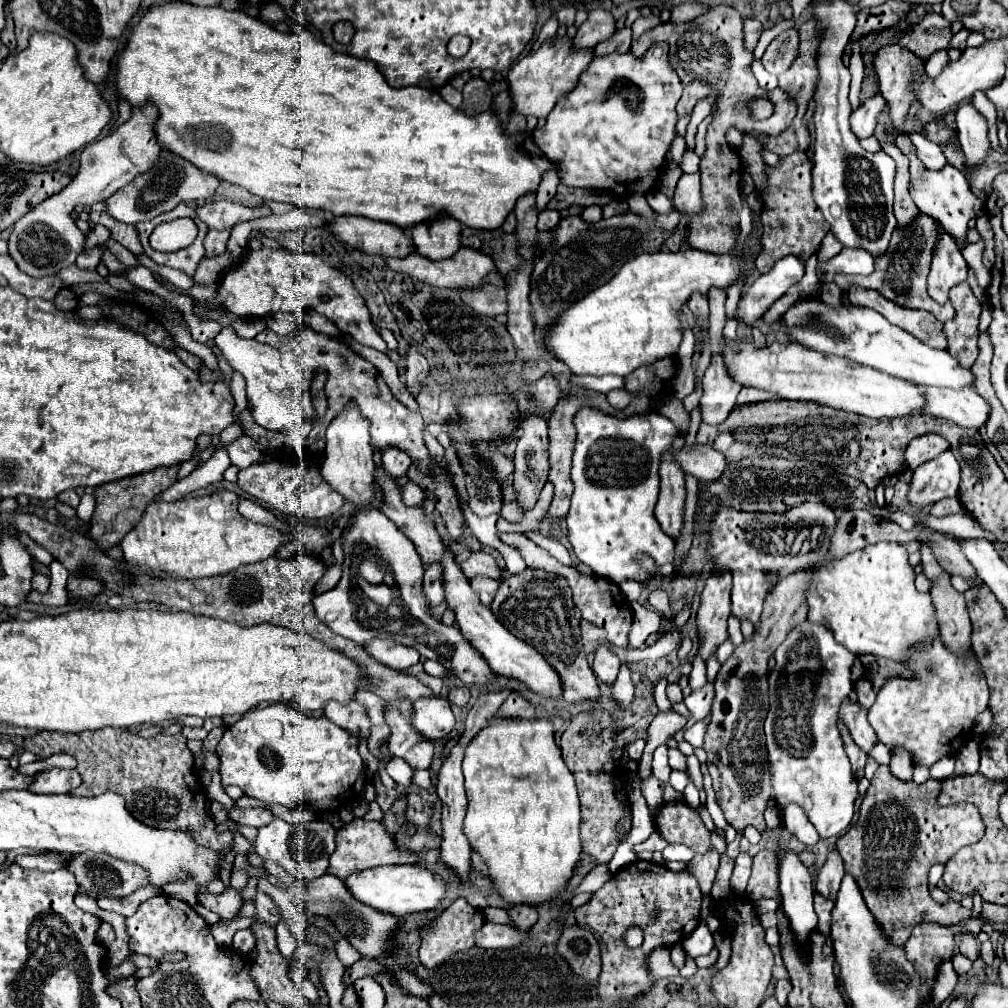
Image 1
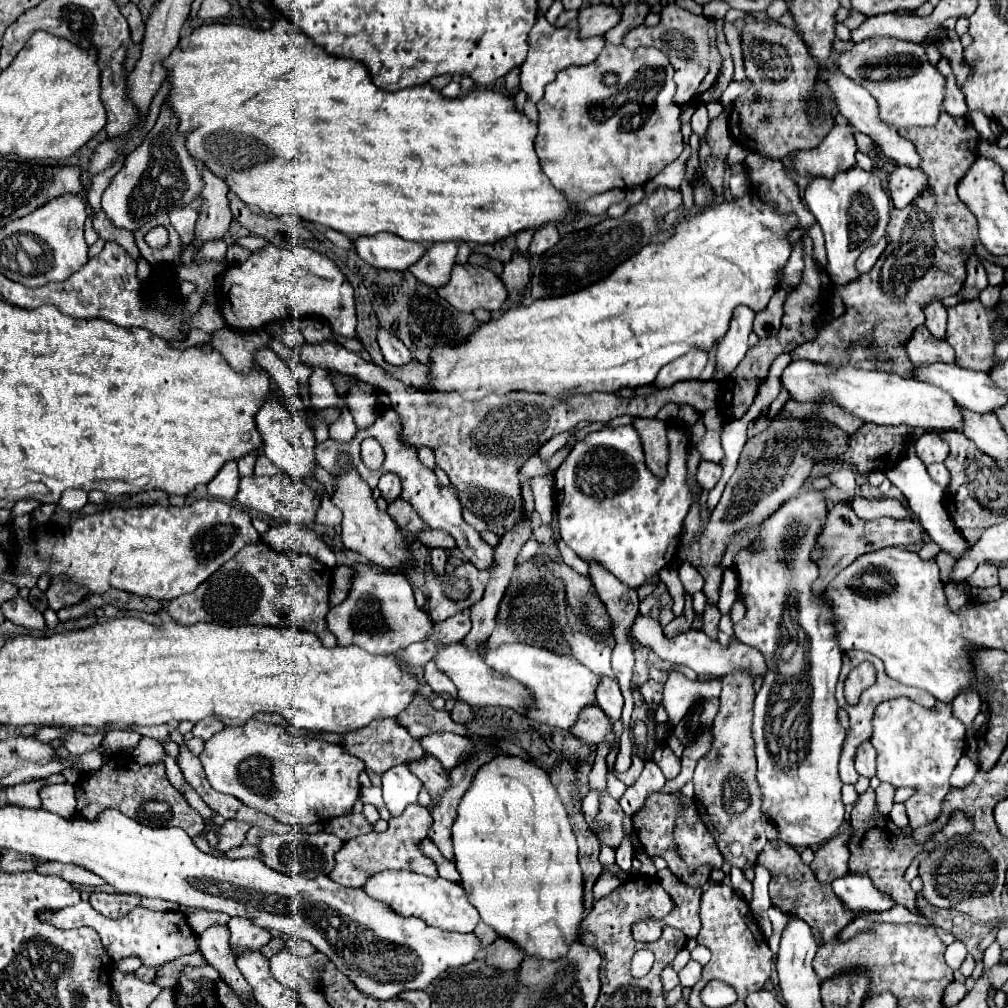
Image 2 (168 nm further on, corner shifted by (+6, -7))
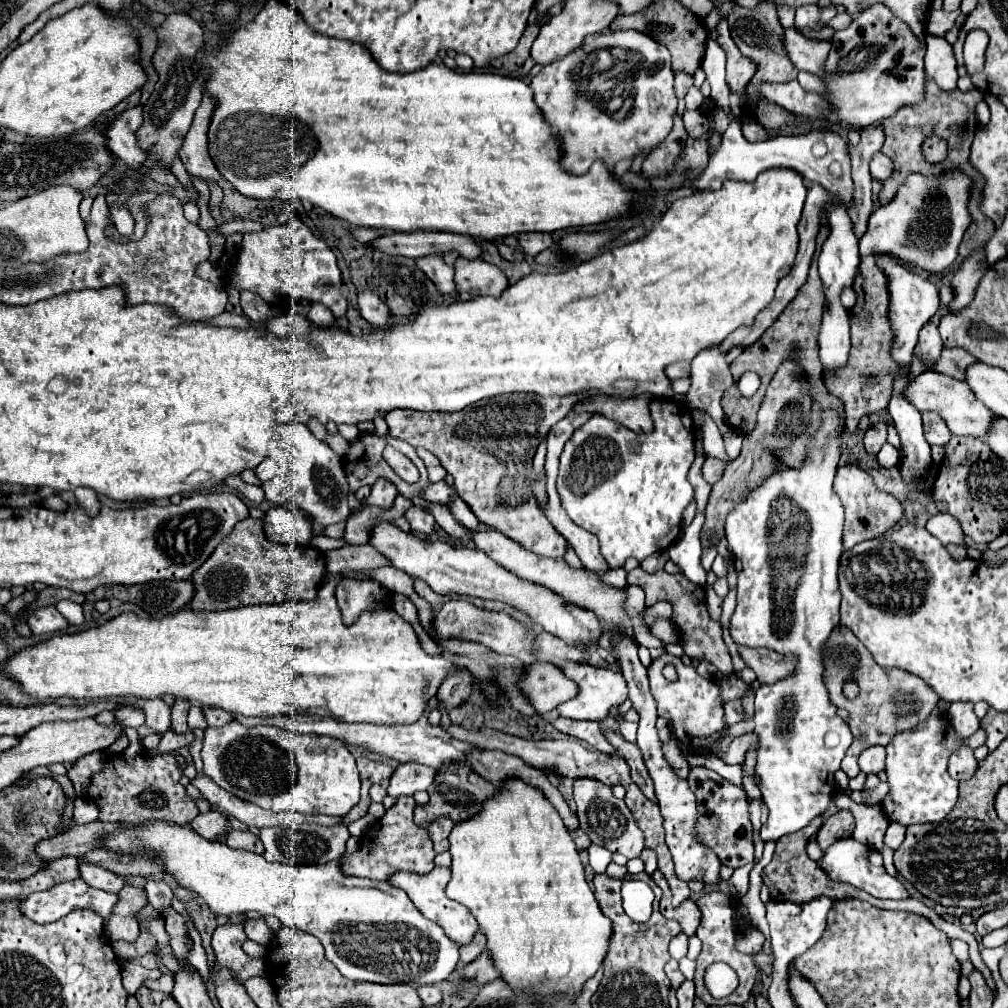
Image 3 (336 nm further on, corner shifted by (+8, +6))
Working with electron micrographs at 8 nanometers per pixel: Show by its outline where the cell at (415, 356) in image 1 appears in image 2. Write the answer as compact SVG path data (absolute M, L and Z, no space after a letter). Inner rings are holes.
M379 330L377 332L377 342L381 346L381 352L383 352L387 364L391 364L391 366L407 366L413 360L413 354L405 348L405 344L397 336L393 336L393 334L385 332L385 330Z

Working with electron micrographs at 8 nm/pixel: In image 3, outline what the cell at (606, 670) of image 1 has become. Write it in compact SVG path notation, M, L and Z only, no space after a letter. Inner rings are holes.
M619 709L611 711L611 717L615 717L615 719L617 719L621 735L623 735L629 743L635 743L635 737L637 737L637 723L629 723L629 721L625 721L625 719L621 717L621 713L619 713Z

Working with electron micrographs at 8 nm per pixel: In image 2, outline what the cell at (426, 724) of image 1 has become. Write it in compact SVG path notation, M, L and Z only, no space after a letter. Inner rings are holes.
M433 732L431 736L423 736L421 744L431 756L435 756L445 770L457 766L463 758L473 752L473 744L469 738L451 734L451 732Z

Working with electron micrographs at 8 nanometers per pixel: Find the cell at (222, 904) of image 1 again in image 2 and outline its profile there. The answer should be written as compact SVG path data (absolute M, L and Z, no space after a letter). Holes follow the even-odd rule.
M211 926L199 936L199 950L207 958L207 962L221 972L221 980L227 982L237 996L249 998L251 986L245 982L241 972L235 966L235 956L229 948L229 932L227 926Z

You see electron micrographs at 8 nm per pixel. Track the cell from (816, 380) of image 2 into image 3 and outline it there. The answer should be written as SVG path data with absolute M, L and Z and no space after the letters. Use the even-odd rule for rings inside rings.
M925 371L921 375L917 375L915 379L909 381L909 387L905 391L907 399L919 409L919 411L935 411L939 413L949 431L953 435L969 435L969 437L977 437L983 439L989 433L989 427L993 425L995 413L989 411L971 391L971 387L965 381L941 375L937 371Z

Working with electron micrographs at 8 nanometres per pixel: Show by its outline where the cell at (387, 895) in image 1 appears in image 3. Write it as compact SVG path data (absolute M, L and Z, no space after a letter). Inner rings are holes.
M435 867L431 873L427 875L415 875L415 873L397 873L389 879L391 885L395 887L401 887L409 899L415 903L415 907L431 921L439 923L439 927L449 935L449 939L453 939L459 947L465 945L465 943L471 943L473 941L473 935L477 933L477 921L473 919L471 911L465 909L461 903L455 903L451 901L447 895L445 895L445 887L451 879L451 871L449 869L443 869L443 867Z

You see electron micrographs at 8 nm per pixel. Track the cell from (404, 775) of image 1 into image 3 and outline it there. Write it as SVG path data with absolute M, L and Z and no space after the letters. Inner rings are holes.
M401 763L395 769L387 791L391 797L401 797L401 795L413 797L417 791L427 791L435 775L437 775L437 769L433 767L425 767L419 763Z

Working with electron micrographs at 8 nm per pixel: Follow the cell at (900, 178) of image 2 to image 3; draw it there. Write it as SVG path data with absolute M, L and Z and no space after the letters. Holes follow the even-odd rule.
M877 151L869 163L871 167L871 175L873 179L879 179L879 181L885 181L891 173L893 173L893 163L887 155L883 155L881 151Z

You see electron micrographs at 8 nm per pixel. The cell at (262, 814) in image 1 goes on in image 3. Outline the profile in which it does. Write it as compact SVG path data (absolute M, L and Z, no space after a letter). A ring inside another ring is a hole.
M209 811L205 815L197 815L189 825L195 833L199 833L205 839L213 839L215 835L225 835L229 829L229 821L221 811Z

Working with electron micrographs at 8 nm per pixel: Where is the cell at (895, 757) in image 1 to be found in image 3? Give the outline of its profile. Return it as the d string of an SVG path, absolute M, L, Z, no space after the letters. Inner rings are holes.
M837 811L835 815L831 815L823 827L819 829L817 833L817 843L819 847L825 851L831 843L839 841L839 839L845 839L853 833L855 829L855 819L851 815L851 811Z

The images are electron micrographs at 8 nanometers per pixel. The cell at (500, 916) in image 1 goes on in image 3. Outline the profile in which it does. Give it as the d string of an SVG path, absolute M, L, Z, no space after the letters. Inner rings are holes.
M477 931L473 943L463 945L463 947L459 949L459 951L461 951L461 963L463 963L463 965L465 965L465 963L471 963L473 959L477 959L477 957L483 953L483 949L485 949L485 935L483 935L481 931Z

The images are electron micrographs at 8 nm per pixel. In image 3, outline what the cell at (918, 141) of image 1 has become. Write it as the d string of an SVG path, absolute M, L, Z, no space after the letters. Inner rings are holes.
M795 27L785 29L785 51L797 69L805 69L817 77L825 75L825 59L829 53L829 41L811 41L803 37Z

